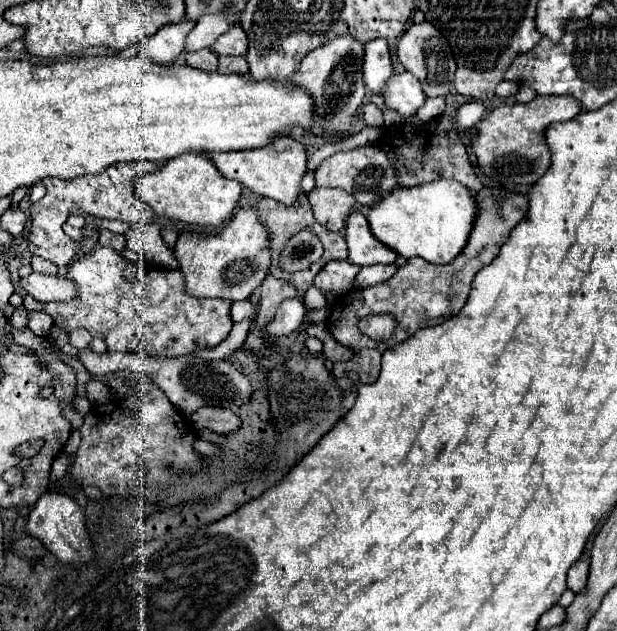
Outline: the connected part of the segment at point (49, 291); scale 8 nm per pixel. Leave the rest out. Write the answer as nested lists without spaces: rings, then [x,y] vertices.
[[[31,272],[29,276],[19,278],[19,286],[39,302],[71,300],[77,294],[77,288],[67,278],[45,276],[39,272]]]

